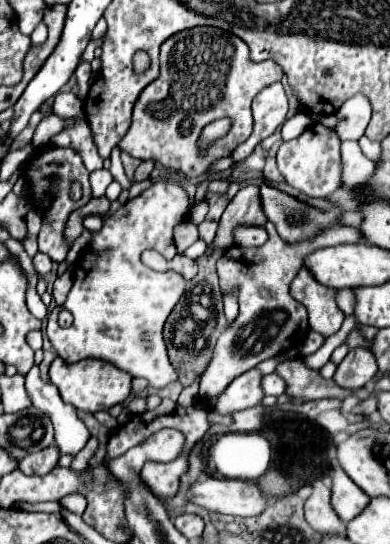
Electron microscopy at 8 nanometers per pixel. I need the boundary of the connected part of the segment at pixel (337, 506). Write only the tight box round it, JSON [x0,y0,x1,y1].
[332,465,370,521]

